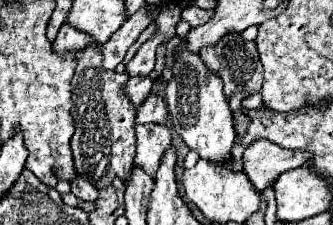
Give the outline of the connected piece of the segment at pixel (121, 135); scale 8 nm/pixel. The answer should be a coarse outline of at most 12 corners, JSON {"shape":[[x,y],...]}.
{"shape":[[75,54],[75,170],[97,190],[135,158],[129,76]]}

